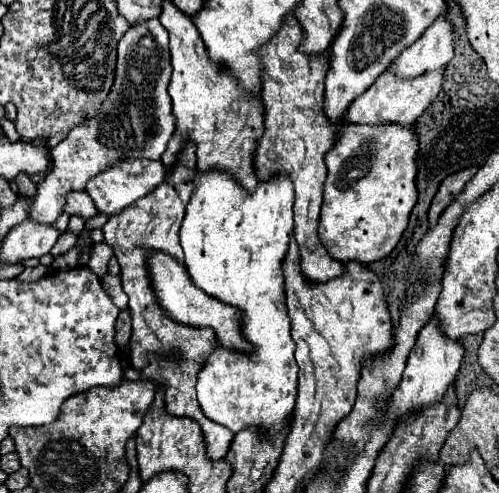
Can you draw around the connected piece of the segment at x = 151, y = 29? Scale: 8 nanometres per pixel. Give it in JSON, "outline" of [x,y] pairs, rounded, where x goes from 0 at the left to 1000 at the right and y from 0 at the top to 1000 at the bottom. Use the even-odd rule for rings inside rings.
{"outline":[[[317,37],[281,45],[281,53],[261,53],[257,65],[244,73],[244,85],[236,89],[232,162],[228,162],[228,174],[224,174],[216,199],[204,207],[200,227],[188,239],[176,239],[164,252],[152,252],[140,264],[136,280],[100,304],[108,333],[104,333],[100,353],[72,377],[76,389],[72,389],[64,426],[60,426],[64,446],[88,450],[88,454],[108,454],[124,430],[136,389],[168,385],[168,377],[180,361],[224,341],[224,333],[232,325],[244,325],[244,320],[321,325],[321,316],[333,304],[333,292],[345,280],[349,260],[353,260],[353,247],[349,247],[353,239],[345,231],[345,211],[341,211],[341,195],[337,195],[341,150],[345,150],[345,134],[341,134],[341,101],[337,101],[337,65],[317,45]]]}

